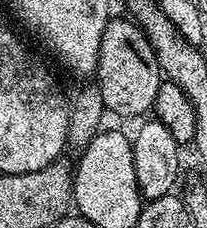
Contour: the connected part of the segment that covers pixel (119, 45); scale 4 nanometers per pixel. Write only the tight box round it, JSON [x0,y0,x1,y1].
[94,19,162,116]

